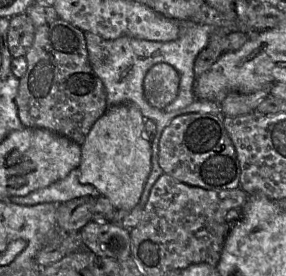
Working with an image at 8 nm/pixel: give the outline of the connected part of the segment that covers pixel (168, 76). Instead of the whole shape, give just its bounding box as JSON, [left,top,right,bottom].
[143,63,180,109]

